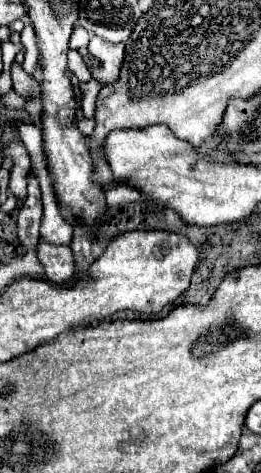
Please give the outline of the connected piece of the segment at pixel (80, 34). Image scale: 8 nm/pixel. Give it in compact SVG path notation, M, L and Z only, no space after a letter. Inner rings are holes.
M78 27L74 30L74 32L71 35L69 48L79 50L82 47L86 47L88 45L88 42L88 32L85 29Z

